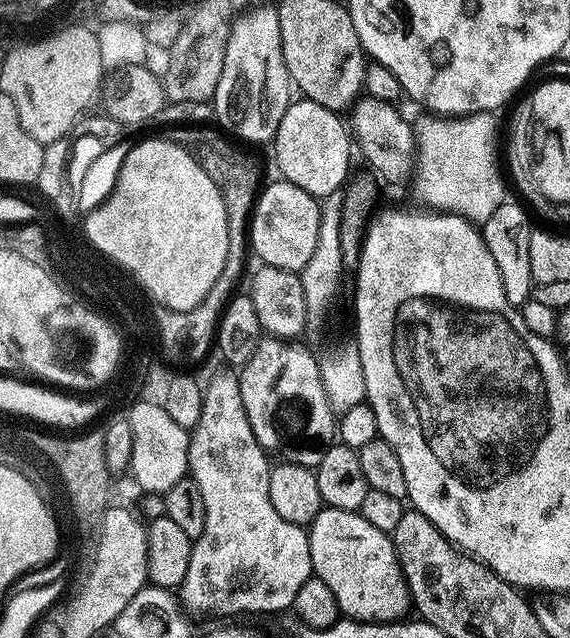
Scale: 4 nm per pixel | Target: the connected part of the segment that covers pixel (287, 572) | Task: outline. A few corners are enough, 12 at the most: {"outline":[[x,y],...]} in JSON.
{"outline":[[239,374],[190,430],[205,499],[177,590],[188,614],[279,613],[313,576],[269,499]]}

